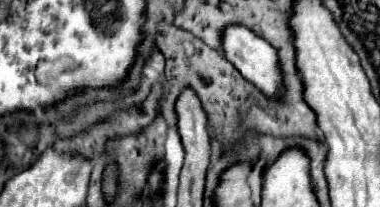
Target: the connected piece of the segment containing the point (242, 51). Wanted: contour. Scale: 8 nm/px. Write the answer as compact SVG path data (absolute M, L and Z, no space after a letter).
M227 25L221 33L221 47L225 59L255 87L261 87L265 95L277 95L277 91L281 91L281 79L277 79L277 51L273 51L265 39L245 25Z

